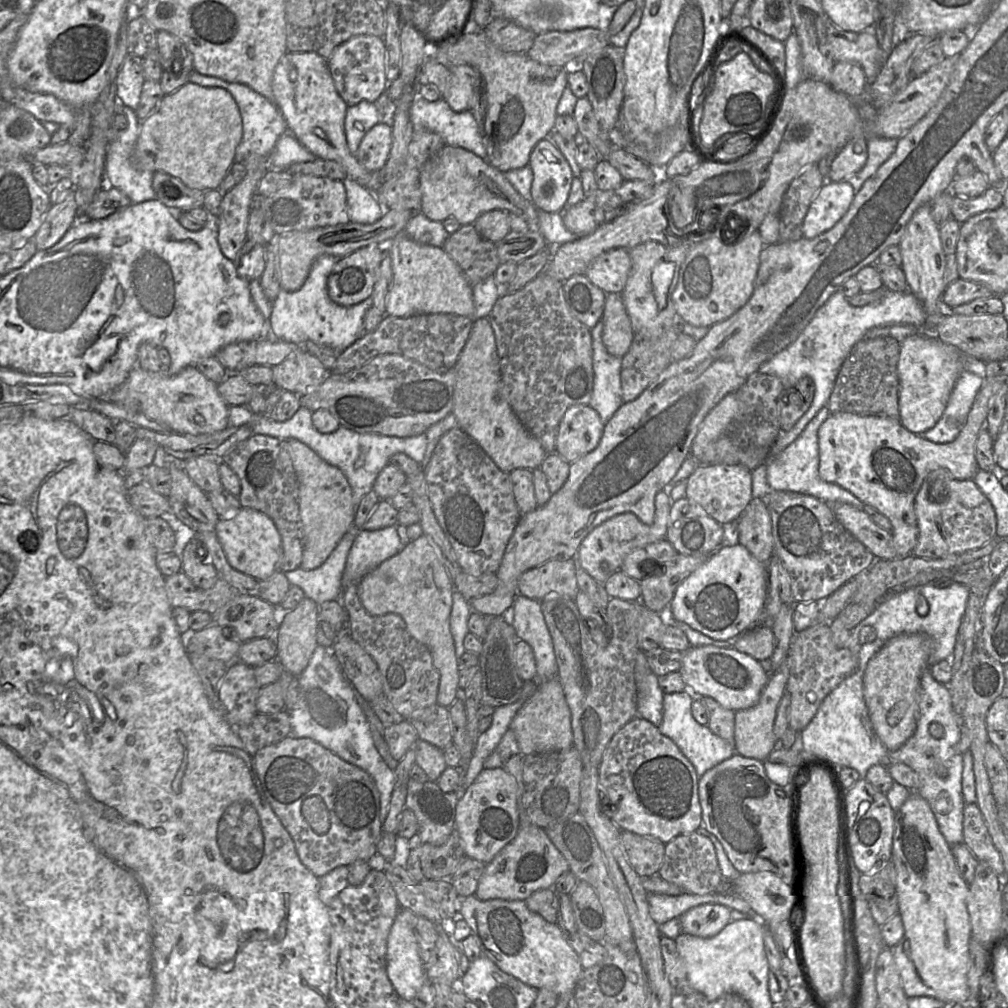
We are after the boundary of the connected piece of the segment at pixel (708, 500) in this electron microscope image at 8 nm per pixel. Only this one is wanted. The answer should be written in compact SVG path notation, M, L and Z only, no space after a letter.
M698 465L686 480L686 498L701 506L708 516L726 526L727 530L731 530L729 527L735 525L753 499L751 471L740 465Z

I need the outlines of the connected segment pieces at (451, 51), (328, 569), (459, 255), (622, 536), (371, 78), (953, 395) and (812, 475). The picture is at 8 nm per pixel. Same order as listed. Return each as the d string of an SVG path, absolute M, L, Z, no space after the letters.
M483 29L476 32L463 31L453 39L443 43L435 51L428 49L426 59L430 58L445 67L470 65L480 75L483 82L483 120L481 122L482 136L487 153L487 162L500 172L523 168L527 166L530 154L535 145L548 138L554 131L557 117L556 108L563 91L567 87L567 76L577 61L571 61L566 66L552 66L537 62L524 53L504 52L492 44Z
M353 524L321 566L313 570L298 567L284 572L290 585L300 587L305 597L312 599L319 606L326 601L339 599L342 594L346 559L360 529L362 528L354 528Z
M473 224L463 225L450 234L442 248L457 263L472 287L494 276L501 264L496 244L483 238Z
M659 491L654 500L655 516L651 525L642 523L632 512L616 515L594 528L581 542L576 555L581 566L600 584L604 584L615 572L621 570L625 557L633 550L666 538L671 499Z
M373 35L354 36L340 44L328 58L329 69L338 94L348 106L365 100L374 103L389 84L384 39Z
M962 371L955 381L942 417L931 429L916 435L937 444L953 441L964 427L974 399L983 384L983 378Z
M823 407L807 424L799 437L788 445L780 454L771 456L766 463L767 482L772 492L794 492L810 495L828 504L841 502L863 509L864 504L842 487L825 482L819 476L818 429L830 416L828 407Z

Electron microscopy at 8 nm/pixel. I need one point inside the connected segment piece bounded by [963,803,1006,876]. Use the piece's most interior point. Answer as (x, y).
(976, 836)

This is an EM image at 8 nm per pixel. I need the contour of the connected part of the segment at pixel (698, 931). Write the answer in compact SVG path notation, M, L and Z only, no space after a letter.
M702 904L680 916L682 932L701 938L720 933L731 921L731 909L721 904Z

